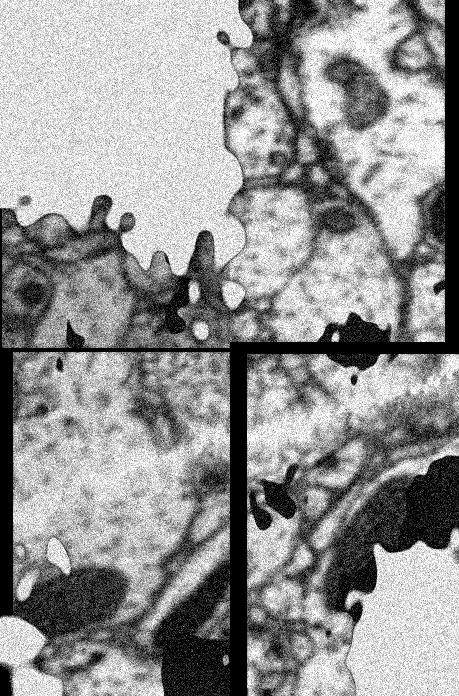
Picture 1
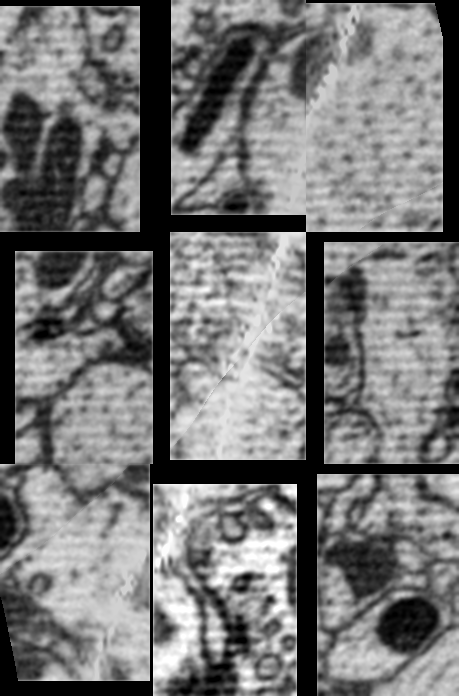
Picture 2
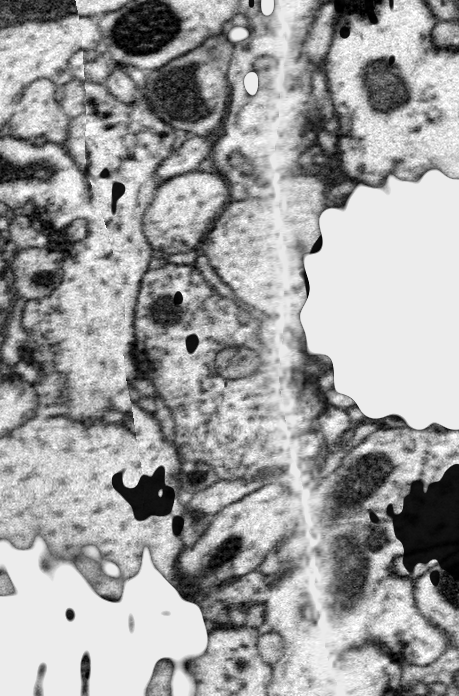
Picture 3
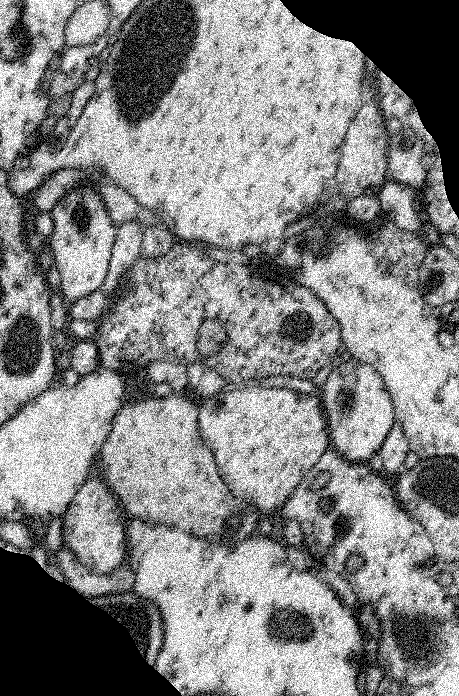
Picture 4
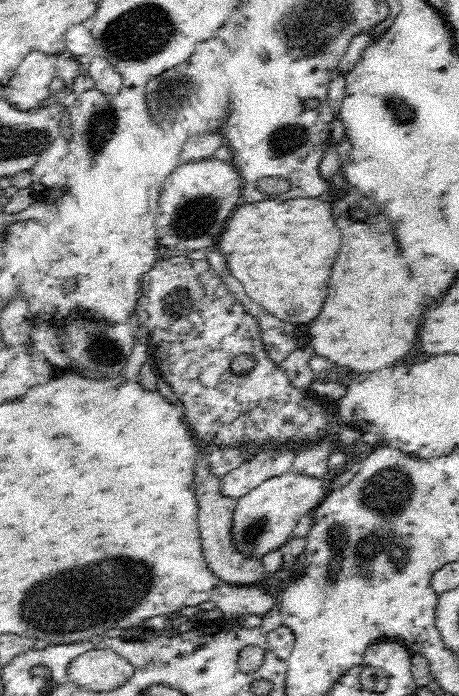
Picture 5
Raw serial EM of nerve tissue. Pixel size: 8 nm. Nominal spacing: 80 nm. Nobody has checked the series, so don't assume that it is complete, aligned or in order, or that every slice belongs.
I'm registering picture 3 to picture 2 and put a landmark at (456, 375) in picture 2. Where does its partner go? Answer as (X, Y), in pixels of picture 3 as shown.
(52, 295)

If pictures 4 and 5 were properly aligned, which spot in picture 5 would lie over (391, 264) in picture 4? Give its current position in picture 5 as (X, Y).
(64, 282)

